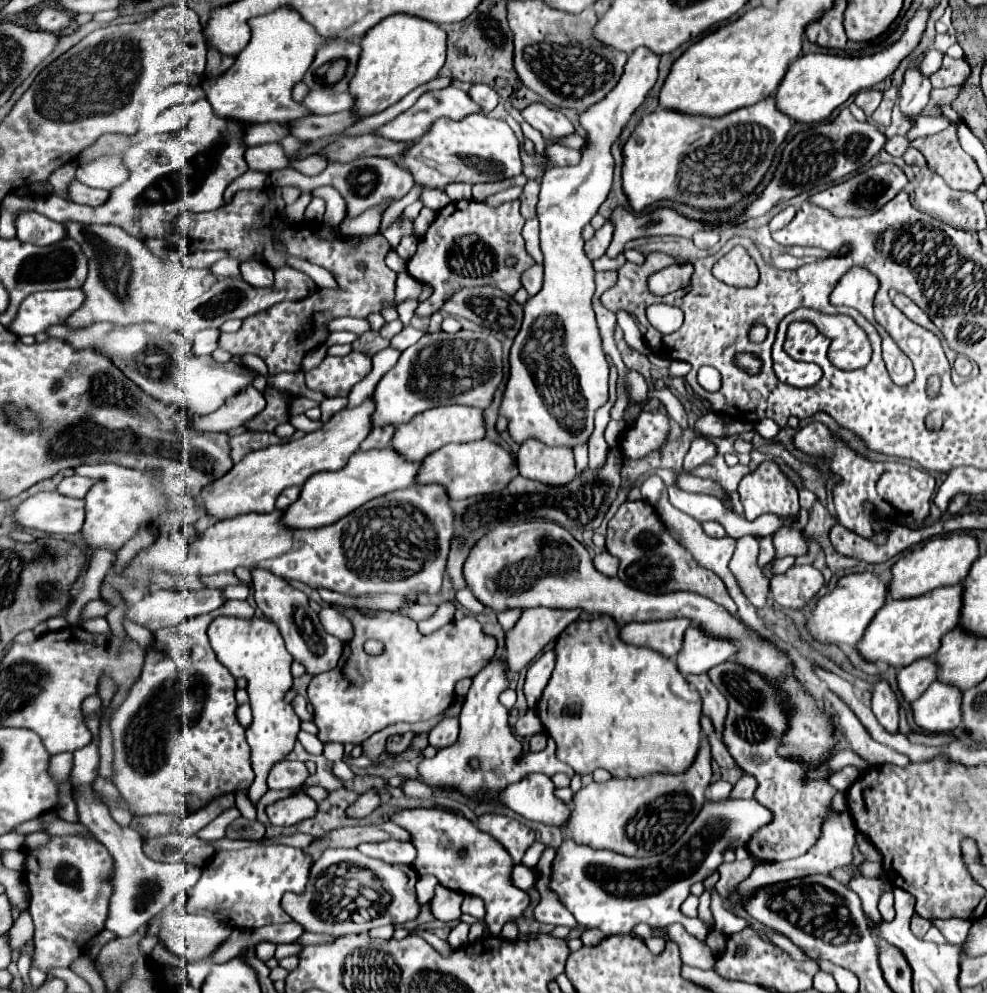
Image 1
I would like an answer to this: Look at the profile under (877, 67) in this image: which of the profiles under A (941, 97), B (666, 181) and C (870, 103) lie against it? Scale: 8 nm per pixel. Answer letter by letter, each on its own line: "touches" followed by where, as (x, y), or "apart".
A: apart
B: touches (781, 111)
C: touches (864, 89)

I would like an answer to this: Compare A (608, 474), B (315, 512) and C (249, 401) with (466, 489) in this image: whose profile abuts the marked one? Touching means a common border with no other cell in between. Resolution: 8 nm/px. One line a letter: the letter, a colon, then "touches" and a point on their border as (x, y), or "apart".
A: touches (487, 493)
B: touches (417, 472)
C: apart

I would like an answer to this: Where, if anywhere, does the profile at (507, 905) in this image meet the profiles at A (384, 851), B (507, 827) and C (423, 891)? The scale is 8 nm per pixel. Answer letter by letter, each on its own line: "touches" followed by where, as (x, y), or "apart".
A: touches (416, 851)
B: touches (497, 840)
C: touches (431, 874)

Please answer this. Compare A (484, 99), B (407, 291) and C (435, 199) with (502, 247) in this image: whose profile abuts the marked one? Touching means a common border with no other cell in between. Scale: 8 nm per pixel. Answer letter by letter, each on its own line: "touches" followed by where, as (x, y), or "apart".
A: apart
B: touches (415, 278)
C: touches (444, 206)

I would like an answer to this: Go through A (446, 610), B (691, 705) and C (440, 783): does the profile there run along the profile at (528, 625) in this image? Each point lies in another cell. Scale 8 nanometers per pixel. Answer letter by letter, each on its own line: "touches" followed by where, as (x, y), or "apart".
A: apart
B: touches (565, 628)
C: touches (505, 664)

